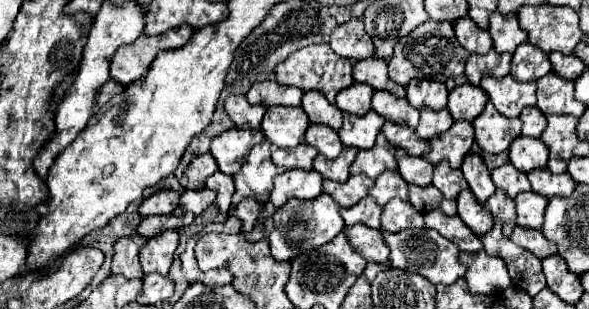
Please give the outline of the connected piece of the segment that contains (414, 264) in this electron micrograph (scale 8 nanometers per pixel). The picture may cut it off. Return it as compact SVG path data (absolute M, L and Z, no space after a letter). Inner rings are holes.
M407 229L407 231L401 231L401 233L383 231L383 237L385 237L385 243L391 249L389 261L391 261L393 267L415 271L421 277L429 279L433 285L439 285L439 283L451 285L457 279L461 279L465 275L465 271L467 271L467 265L459 263L459 259L457 259L457 255L459 255L457 245L447 241L437 231L431 231L431 229L415 229L415 231Z

